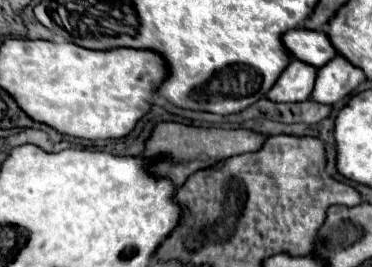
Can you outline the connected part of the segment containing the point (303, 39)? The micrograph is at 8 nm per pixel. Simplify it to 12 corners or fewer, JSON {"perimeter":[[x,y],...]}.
{"perimeter":[[296,28],[286,32],[294,58],[314,66],[338,56],[326,32]]}

